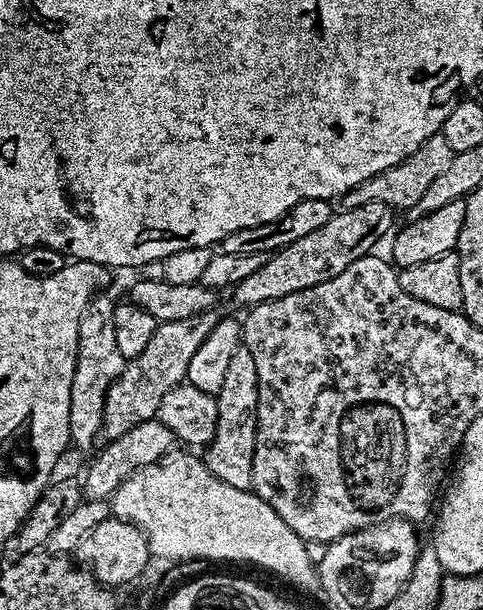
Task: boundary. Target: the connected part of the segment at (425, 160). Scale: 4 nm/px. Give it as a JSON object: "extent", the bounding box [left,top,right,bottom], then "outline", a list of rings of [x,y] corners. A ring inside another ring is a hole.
{"extent":[338,133,456,212],"outline":[[[442,133],[432,135],[413,155],[406,157],[398,165],[378,173],[372,179],[362,181],[362,185],[341,195],[338,200],[339,210],[358,209],[358,205],[370,205],[370,201],[378,201],[397,212],[407,212],[409,207],[418,205],[418,200],[422,198],[422,193],[426,193],[426,189],[430,189],[430,184],[438,177],[442,177],[442,173],[446,173],[446,168],[450,166],[450,161],[454,161],[455,156],[456,151],[450,149]]]}

